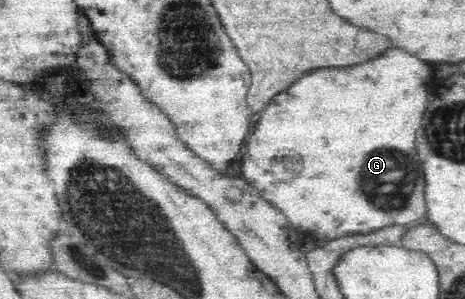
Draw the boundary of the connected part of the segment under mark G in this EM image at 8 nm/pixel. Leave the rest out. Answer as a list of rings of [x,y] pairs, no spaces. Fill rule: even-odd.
[[[390,46],[374,60],[356,66],[318,68],[302,76],[288,92],[280,92],[272,98],[256,130],[248,138],[246,154],[242,158],[245,180],[288,218],[293,229],[309,234],[309,238],[315,241],[324,240],[327,243],[342,236],[368,234],[386,226],[410,226],[425,221],[424,174],[414,142],[416,130],[420,128],[428,106],[428,89],[434,78],[428,68],[430,66],[426,62]],[[292,148],[300,150],[308,162],[308,170],[298,170],[294,178],[290,172]],[[278,166],[282,170],[286,168],[284,176],[274,172]],[[328,188],[332,188],[332,196],[338,196],[338,202],[336,198],[324,198],[328,196]],[[304,190],[308,192],[306,198],[302,198]],[[328,204],[334,208],[338,204],[340,212],[324,212]]]

